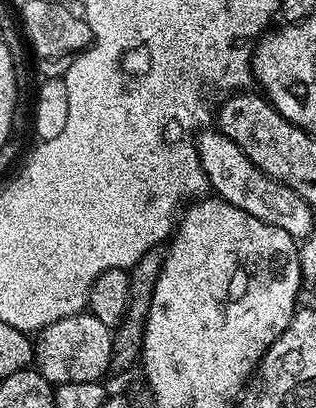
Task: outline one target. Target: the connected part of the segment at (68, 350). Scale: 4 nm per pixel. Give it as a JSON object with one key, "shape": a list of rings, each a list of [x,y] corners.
{"shape":[[[89,312],[64,316],[64,320],[56,320],[36,334],[36,369],[55,387],[105,379],[106,370],[111,369],[112,355],[114,335],[111,327],[100,324],[100,320],[96,320],[96,316]]]}

